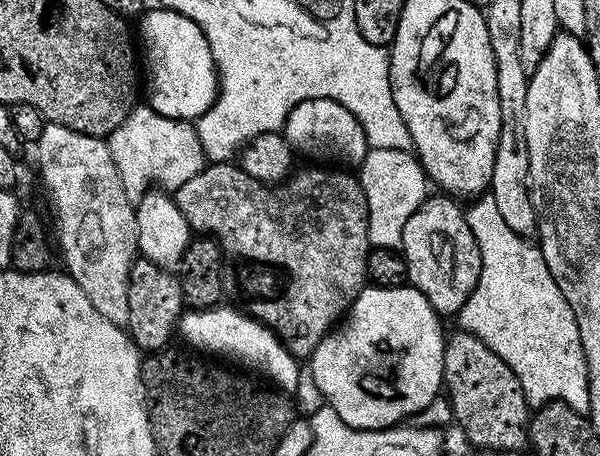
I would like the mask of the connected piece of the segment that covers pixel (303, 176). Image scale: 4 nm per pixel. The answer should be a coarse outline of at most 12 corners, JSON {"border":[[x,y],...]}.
{"border":[[211,162],[172,195],[295,359],[367,286],[368,201]]}

